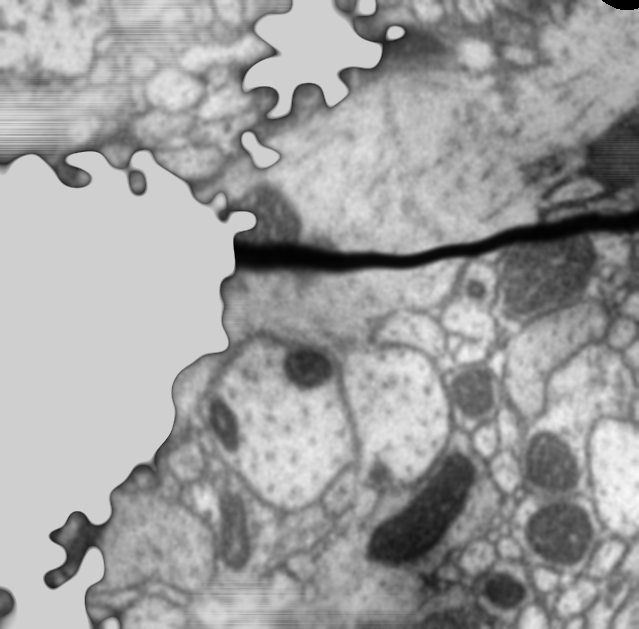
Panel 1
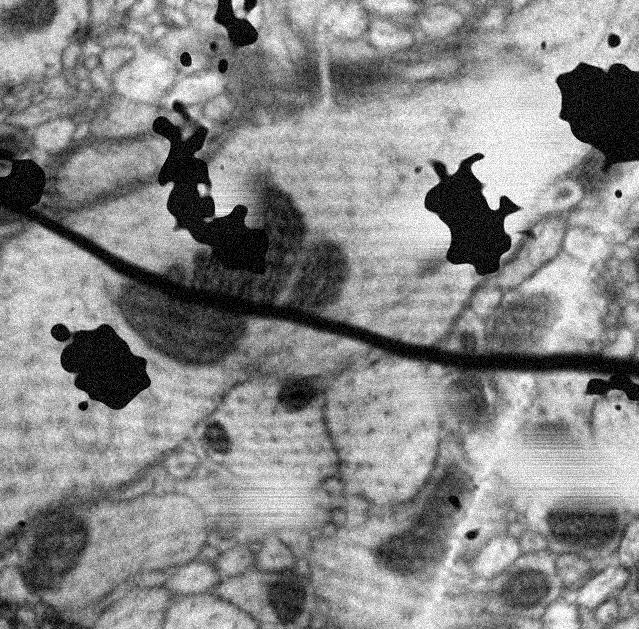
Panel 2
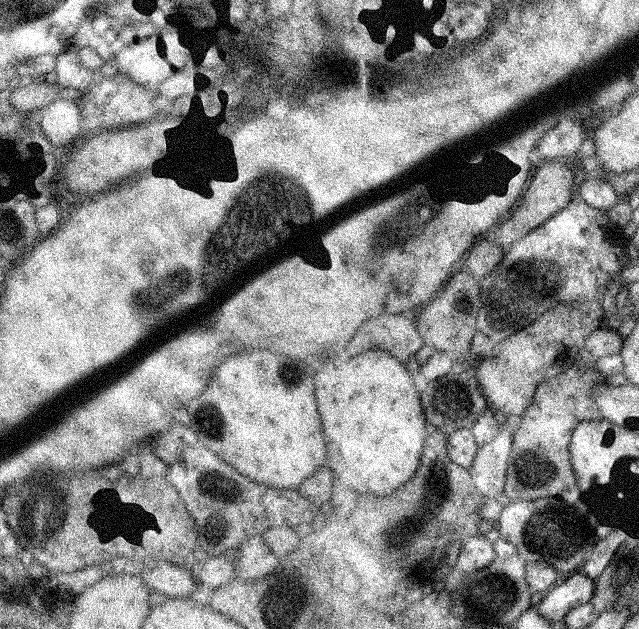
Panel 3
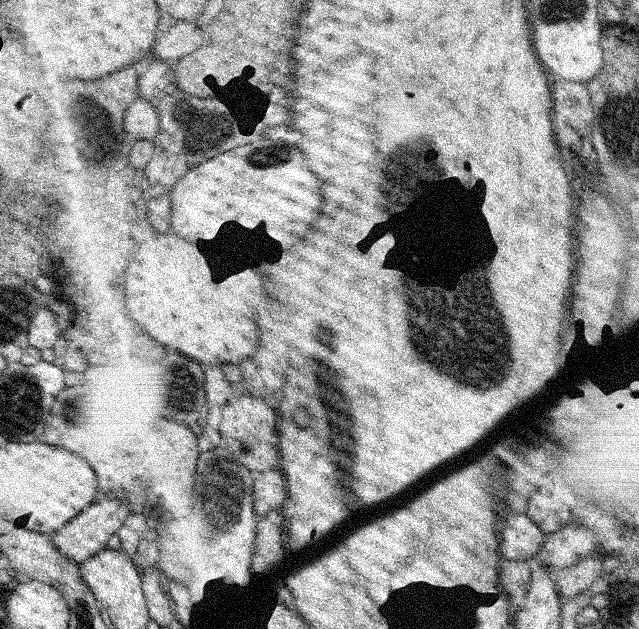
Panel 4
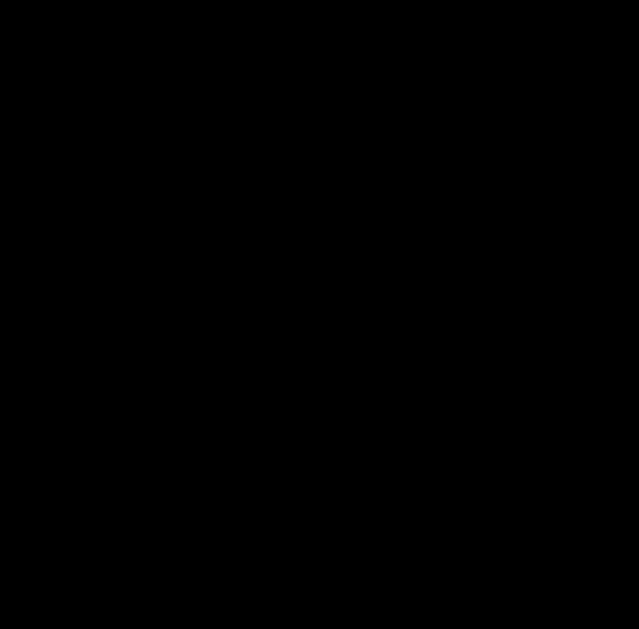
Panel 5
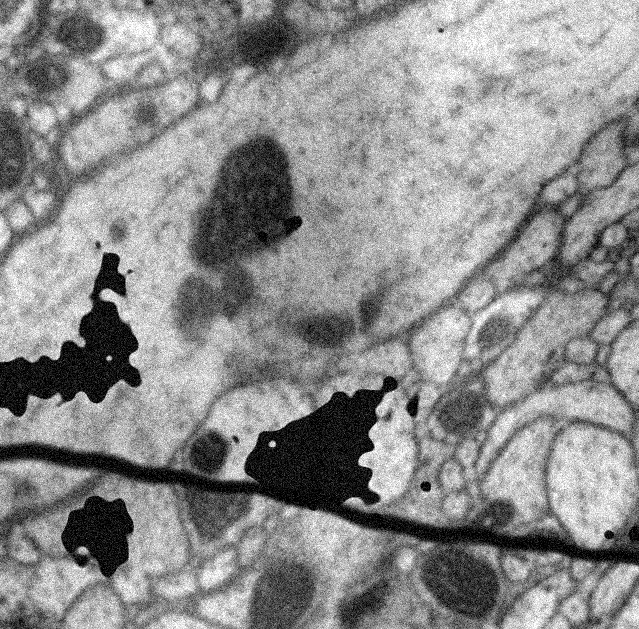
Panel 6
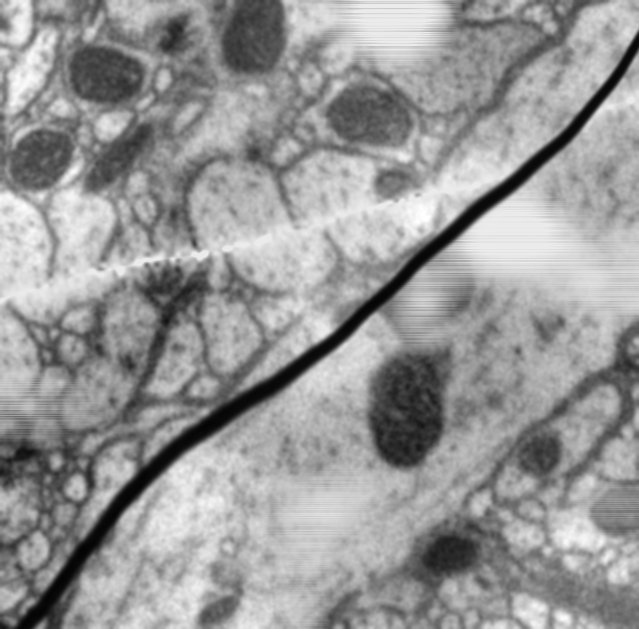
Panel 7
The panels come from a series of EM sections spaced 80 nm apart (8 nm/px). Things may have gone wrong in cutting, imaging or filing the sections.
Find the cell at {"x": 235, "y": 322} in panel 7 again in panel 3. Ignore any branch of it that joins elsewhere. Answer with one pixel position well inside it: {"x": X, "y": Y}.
{"x": 450, "y": 323}

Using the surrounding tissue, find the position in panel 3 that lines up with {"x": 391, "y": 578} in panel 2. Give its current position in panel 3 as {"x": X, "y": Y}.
{"x": 385, "y": 564}

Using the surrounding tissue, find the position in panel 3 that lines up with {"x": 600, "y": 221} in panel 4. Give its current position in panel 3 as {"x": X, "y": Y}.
{"x": 81, "y": 166}

